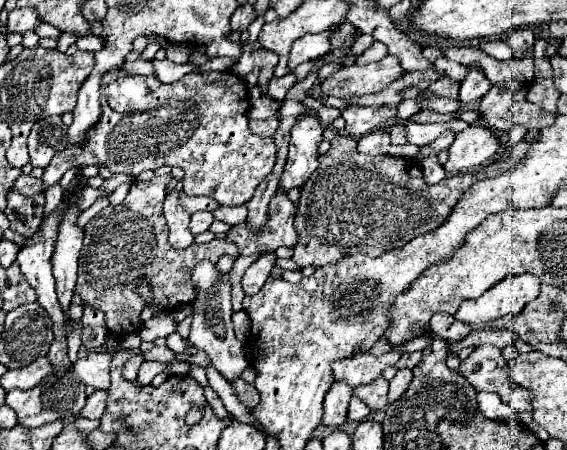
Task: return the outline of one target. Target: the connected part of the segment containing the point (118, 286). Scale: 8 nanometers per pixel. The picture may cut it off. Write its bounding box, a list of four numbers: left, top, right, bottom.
[76,173,240,336]

